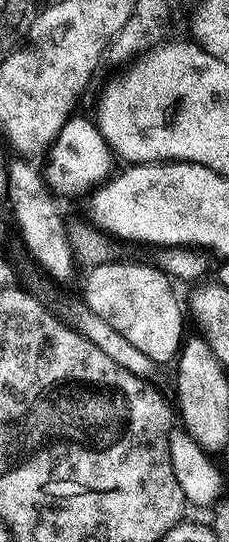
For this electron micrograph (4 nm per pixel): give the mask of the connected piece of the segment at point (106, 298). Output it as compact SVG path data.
M108 262L105 264L96 264L90 269L91 272L83 280L83 292L81 291L81 299L87 304L89 310L97 314L98 317L103 318L105 322L109 322L110 326L113 326L117 333L121 334L122 337L127 338L131 336L129 342L133 344L141 353L147 355L149 359L153 360L156 365L161 366L161 364L167 364L176 359L179 355L179 350L181 345L184 343L185 335L183 336L183 316L185 320L185 312L179 309L179 300L175 297L175 292L171 288L167 288L167 283L169 283L169 277L162 268L156 266L154 263L151 264L115 264L116 262Z

